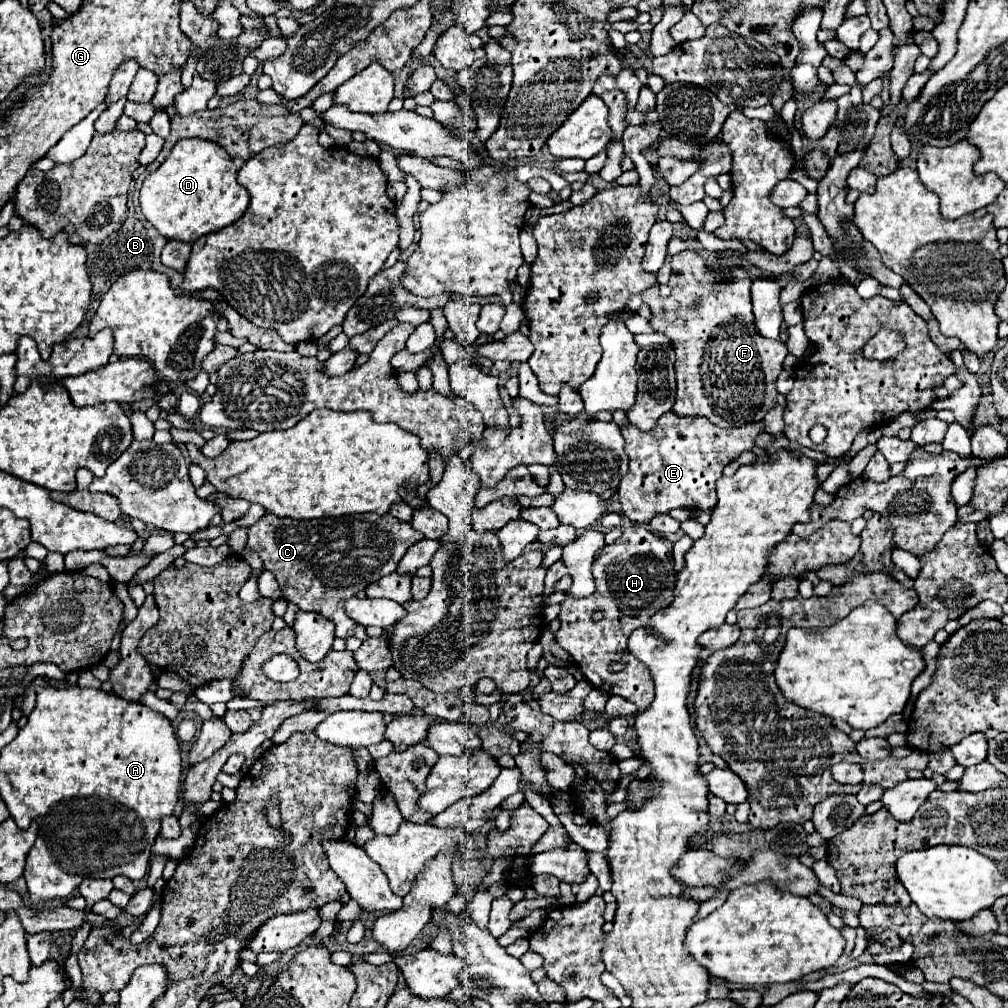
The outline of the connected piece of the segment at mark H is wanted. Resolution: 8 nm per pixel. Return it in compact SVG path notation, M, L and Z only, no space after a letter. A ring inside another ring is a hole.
M642 525L624 527L622 537L600 551L592 571L596 591L588 599L566 599L560 605L562 627L556 633L556 641L574 657L576 667L596 689L620 695L638 709L646 709L654 701L654 683L648 667L630 655L628 637L640 627L650 631L650 617L674 601L676 571L672 543ZM598 609L602 611L602 619L594 621L592 613ZM612 663L626 663L626 669L612 673L608 669Z

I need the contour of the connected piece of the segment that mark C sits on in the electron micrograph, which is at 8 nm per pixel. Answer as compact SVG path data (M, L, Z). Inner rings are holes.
M266 513L248 529L248 547L260 555L264 567L276 577L286 601L330 619L340 639L354 635L354 623L348 619L344 603L370 583L394 573L406 549L420 539L422 537L402 537L402 521L388 513L312 521L280 519Z

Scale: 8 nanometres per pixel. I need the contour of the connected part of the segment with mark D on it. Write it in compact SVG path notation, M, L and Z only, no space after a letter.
M180 139L162 165L152 171L140 191L140 207L160 235L172 241L194 243L212 231L238 221L248 209L248 191L236 181L236 165L214 141Z

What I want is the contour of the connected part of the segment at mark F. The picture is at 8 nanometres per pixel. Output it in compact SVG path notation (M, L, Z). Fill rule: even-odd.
M694 251L676 253L670 263L672 263L672 277L670 277L670 283L668 283L668 285L672 287L670 297L662 299L662 297L658 297L658 295L648 295L648 293L644 293L642 299L644 299L644 303L648 303L650 309L652 309L652 319L650 319L652 327L654 327L656 331L668 335L668 337L672 339L672 345L674 345L674 351L676 351L676 381L678 381L678 389L676 389L676 403L674 403L672 411L674 411L678 417L706 417L706 419L710 419L710 423L714 423L714 425L718 425L718 427L726 427L726 429L730 429L730 427L742 427L742 425L748 425L748 423L762 421L764 415L776 405L776 395L778 395L778 391L776 391L776 379L778 379L778 375L780 375L780 371L782 371L782 363L784 363L784 359L786 359L786 355L788 355L788 349L786 349L786 345L782 345L780 341L760 339L760 335L756 335L756 327L754 327L754 323L752 323L752 303L750 303L750 285L752 285L752 281L750 281L750 277L748 277L748 271L742 269L742 267L734 267L734 269L730 271L730 281L718 283L718 281L716 281L716 273L720 273L720 271L710 271L710 269L704 265L704 259L702 259L698 253L694 253Z

